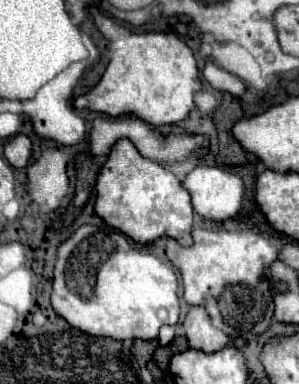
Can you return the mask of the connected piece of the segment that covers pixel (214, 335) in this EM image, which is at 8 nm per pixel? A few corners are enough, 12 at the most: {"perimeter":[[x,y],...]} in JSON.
{"perimeter":[[201,305],[183,319],[191,349],[213,353],[229,337],[211,325]]}

